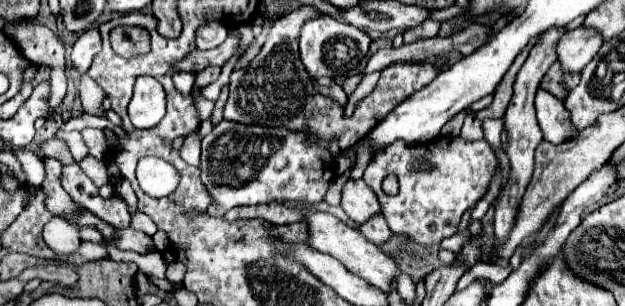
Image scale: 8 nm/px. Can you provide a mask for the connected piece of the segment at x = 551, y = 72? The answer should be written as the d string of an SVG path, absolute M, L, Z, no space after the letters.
M555 62L555 64L547 70L547 74L543 76L541 88L563 100L563 98L567 98L569 90L573 90L573 86L579 84L579 80L581 80L581 74L565 72L565 70L561 68L561 64Z

